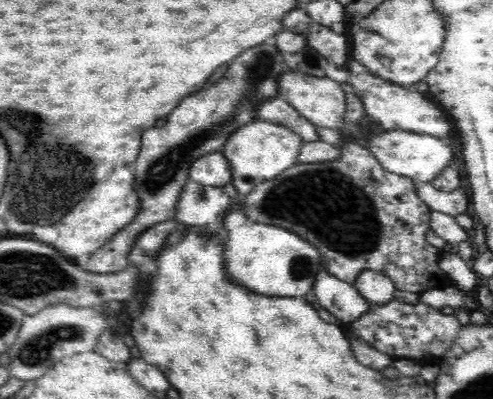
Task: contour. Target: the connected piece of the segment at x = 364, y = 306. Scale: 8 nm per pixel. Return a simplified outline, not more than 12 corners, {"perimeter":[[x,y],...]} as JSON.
{"perimeter":[[316,275],[316,302],[346,326],[373,306],[354,285]]}

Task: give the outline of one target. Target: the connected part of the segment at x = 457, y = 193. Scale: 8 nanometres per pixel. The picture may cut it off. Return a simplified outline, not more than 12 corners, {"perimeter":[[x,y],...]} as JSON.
{"perimeter":[[416,182],[416,193],[432,211],[464,214],[470,198],[462,187],[441,191]]}

